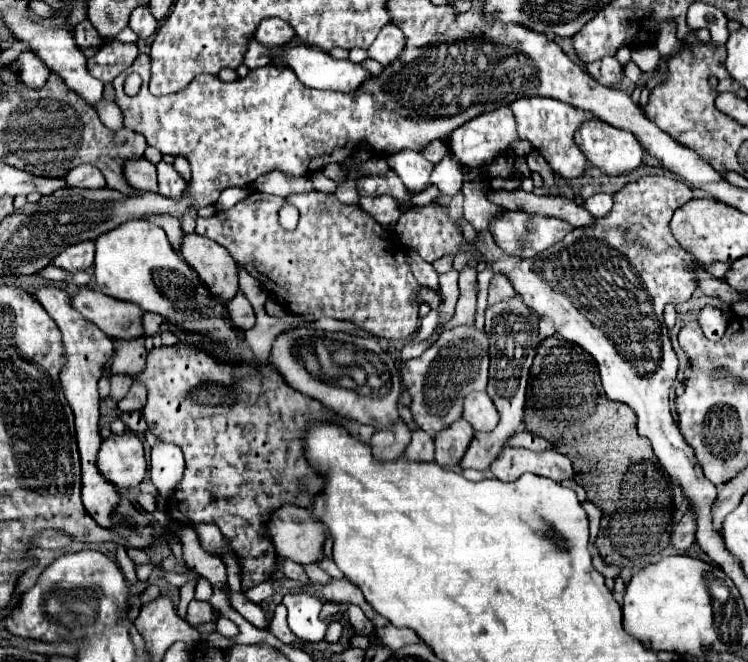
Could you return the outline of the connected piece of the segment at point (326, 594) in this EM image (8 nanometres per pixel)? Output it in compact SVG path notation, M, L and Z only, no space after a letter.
M341 579L341 581L333 581L329 585L313 585L309 583L309 587L303 587L303 589L295 589L293 593L301 593L301 591L313 591L313 595L325 599L325 601L333 601L333 603L339 603L339 605L345 605L345 603L353 603L353 605L359 605L363 609L363 613L373 621L375 627L383 627L387 625L389 621L383 619L363 597L361 589L357 585L353 585L349 579Z

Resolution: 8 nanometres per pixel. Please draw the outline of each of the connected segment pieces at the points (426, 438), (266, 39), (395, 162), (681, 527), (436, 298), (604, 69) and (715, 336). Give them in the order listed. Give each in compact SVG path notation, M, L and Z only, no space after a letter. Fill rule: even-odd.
M417 429L413 433L413 439L411 439L409 447L405 449L403 457L409 461L433 461L433 453L435 453L433 437L429 433Z
M271 17L271 19L261 21L261 25L255 33L255 39L259 43L263 43L265 47L283 47L283 45L291 43L293 37L295 37L293 27L289 27L289 23L285 23L279 17Z
M399 151L397 155L389 155L387 165L401 177L407 189L423 191L433 171L433 165L419 151Z
M687 511L671 533L671 545L679 551L685 551L693 543L695 543L695 515L691 515L691 511Z
M421 287L421 289L419 289L419 295L417 295L417 301L429 305L431 309L439 309L443 297L441 297L439 291L433 291L433 289L429 289L429 287Z
M603 57L603 59L595 61L595 63L589 63L587 65L587 73L593 79L597 79L601 85L613 87L623 77L623 65L615 57Z
M705 307L699 313L699 325L709 341L719 341L725 335L729 319L717 307Z

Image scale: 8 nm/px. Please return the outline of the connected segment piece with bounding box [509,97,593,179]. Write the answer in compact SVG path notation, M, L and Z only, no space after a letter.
M521 97L509 109L515 115L517 121L517 135L519 139L527 139L533 143L533 147L545 157L545 161L553 167L555 175L561 179L575 179L585 173L585 155L573 141L573 133L577 127L585 121L591 119L591 113L585 113L581 109L575 109L567 103L561 103L557 99L549 97Z

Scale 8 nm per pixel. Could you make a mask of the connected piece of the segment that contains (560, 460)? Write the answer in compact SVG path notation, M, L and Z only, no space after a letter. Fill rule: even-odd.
M519 447L503 449L499 459L491 463L491 473L499 481L517 481L523 473L533 473L561 483L573 477L573 471L569 471L569 467L571 461L555 449L545 449L537 453Z

